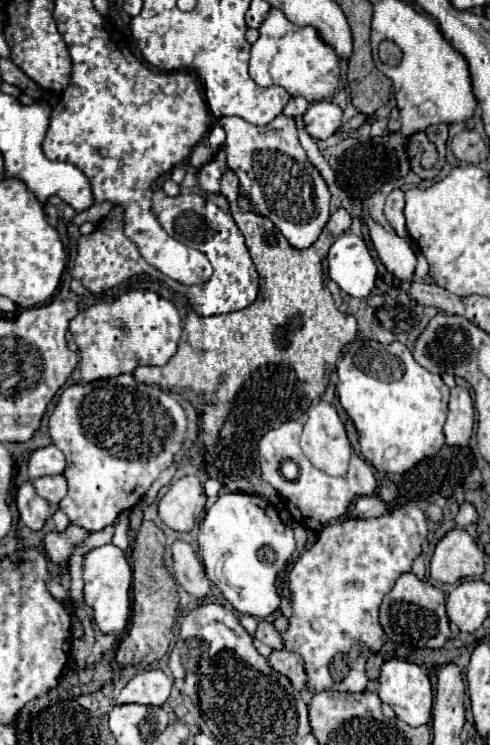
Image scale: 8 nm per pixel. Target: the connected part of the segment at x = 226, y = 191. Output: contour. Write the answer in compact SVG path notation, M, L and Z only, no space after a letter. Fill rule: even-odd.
M227 169L225 173L223 173L223 177L221 177L221 193L227 197L227 195L237 195L237 189L233 189L233 187L237 187L239 185L239 181L237 181L237 177L235 177L235 173L231 171L231 169Z

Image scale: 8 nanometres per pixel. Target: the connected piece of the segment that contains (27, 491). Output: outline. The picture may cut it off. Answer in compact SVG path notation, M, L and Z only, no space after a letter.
M25 483L23 487L17 489L17 509L21 515L21 521L31 529L31 531L41 531L47 517L49 517L49 503L43 501L33 489L31 483Z

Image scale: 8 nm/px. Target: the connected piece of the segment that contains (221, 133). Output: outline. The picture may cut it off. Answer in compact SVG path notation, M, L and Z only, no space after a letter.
M215 125L215 127L211 129L209 137L207 137L207 145L209 145L211 149L221 149L223 143L225 143L225 129L223 129L221 125Z

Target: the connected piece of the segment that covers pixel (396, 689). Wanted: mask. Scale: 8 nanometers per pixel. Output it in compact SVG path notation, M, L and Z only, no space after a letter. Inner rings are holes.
M391 659L383 665L381 669L381 677L379 677L381 689L379 689L379 697L383 703L391 705L393 711L397 713L397 717L401 721L405 721L411 727L419 727L419 725L427 725L431 721L431 701L433 701L433 689L429 683L429 677L423 673L421 667L407 663L407 661L399 661L399 659Z

